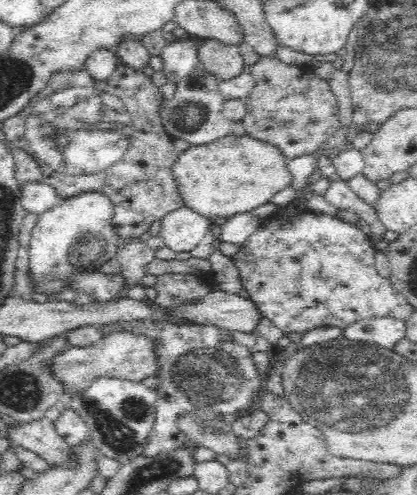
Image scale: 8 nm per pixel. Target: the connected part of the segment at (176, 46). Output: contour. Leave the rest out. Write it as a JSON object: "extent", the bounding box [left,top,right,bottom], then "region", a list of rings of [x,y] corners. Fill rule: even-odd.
{"extent":[160,38,199,84],"region":[[[175,38],[174,41],[167,43],[160,57],[167,81],[173,81],[175,84],[199,67],[197,45],[190,39]]]}

